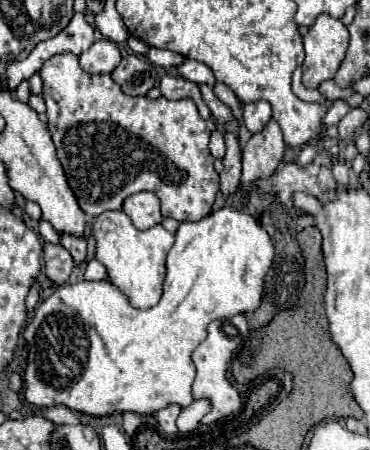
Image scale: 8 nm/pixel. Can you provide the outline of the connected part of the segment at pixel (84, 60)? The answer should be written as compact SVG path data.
M96 41L88 51L80 55L80 67L86 73L112 73L120 63L120 49L114 41Z

